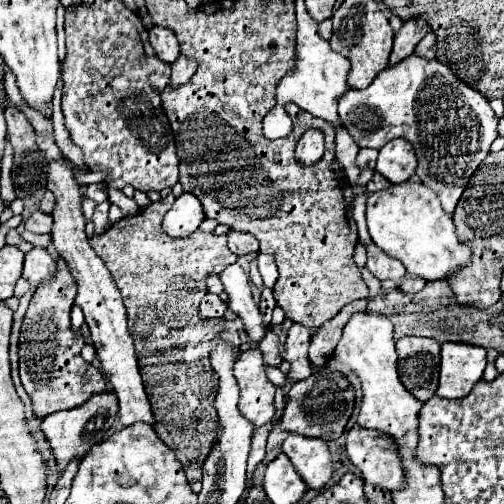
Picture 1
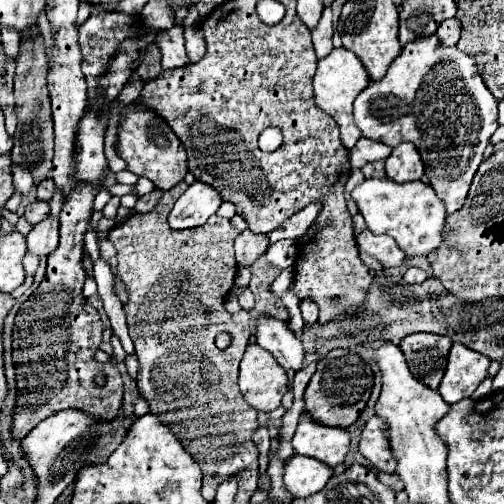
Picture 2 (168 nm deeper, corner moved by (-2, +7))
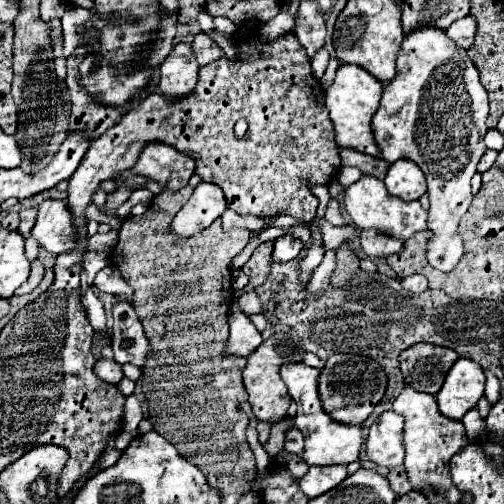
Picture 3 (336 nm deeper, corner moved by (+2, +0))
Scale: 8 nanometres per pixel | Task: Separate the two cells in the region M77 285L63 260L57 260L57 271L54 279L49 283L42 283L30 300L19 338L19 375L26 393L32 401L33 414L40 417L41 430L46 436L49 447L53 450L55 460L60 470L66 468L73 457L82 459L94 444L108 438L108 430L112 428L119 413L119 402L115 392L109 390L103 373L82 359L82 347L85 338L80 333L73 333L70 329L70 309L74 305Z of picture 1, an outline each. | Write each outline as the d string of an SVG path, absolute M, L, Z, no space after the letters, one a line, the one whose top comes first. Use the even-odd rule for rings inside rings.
M57 260L57 271L54 279L49 283L42 283L37 288L30 300L24 323L19 338L19 375L26 393L32 401L33 414L44 419L48 414L69 410L84 404L91 394L105 392L109 389L103 373L94 366L82 359L82 347L85 347L85 338L80 333L73 333L70 329L70 309L74 305L77 293L77 285L68 267L64 266L63 260Z
M107 390L91 394L90 398L74 408L48 414L42 419L41 430L46 436L49 447L53 450L55 460L60 470L66 468L73 457L82 459L94 444L108 438L108 430L112 428L119 413L119 402L115 392Z

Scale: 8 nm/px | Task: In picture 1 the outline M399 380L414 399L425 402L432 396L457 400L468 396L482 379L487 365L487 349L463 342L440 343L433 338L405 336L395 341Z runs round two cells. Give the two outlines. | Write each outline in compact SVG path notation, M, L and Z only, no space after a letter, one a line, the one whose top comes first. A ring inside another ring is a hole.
M405 336L395 341L399 380L414 399L425 402L436 395L441 345L433 338Z
M463 342L441 344L437 396L457 400L468 396L482 379L487 365L487 349Z

